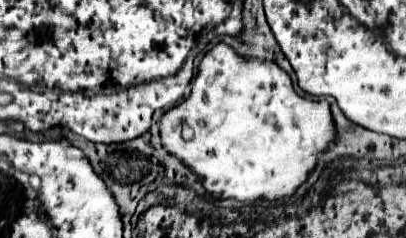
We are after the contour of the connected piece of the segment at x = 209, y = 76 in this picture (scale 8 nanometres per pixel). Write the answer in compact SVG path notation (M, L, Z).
M224 42L214 44L214 48L200 60L190 96L164 112L160 118L162 146L188 170L192 170L200 178L204 190L216 200L234 198L238 202L272 202L292 196L308 180L310 172L318 164L318 158L330 148L330 144L336 142L336 138L338 132L328 100L298 96L292 88L290 76L276 62L240 56Z

